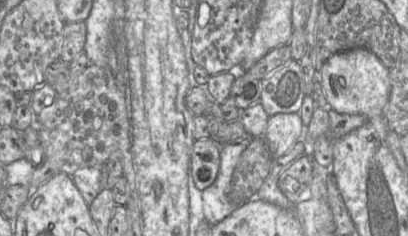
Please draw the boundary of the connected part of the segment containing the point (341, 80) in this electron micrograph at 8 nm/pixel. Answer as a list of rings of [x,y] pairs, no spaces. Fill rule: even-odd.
[[[358,47],[333,54],[321,69],[321,80],[329,109],[340,114],[362,114],[368,118],[384,114],[391,92],[390,69],[370,50]]]

